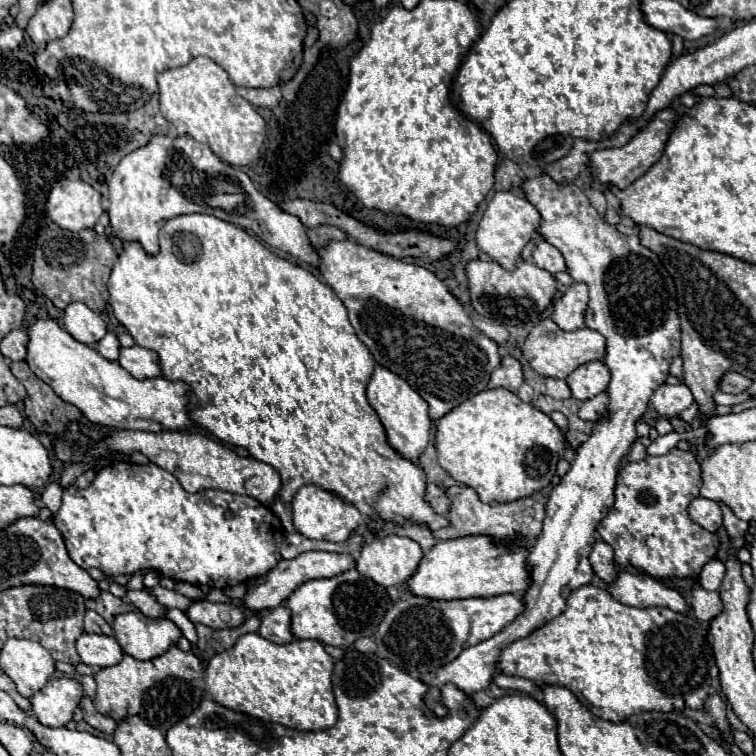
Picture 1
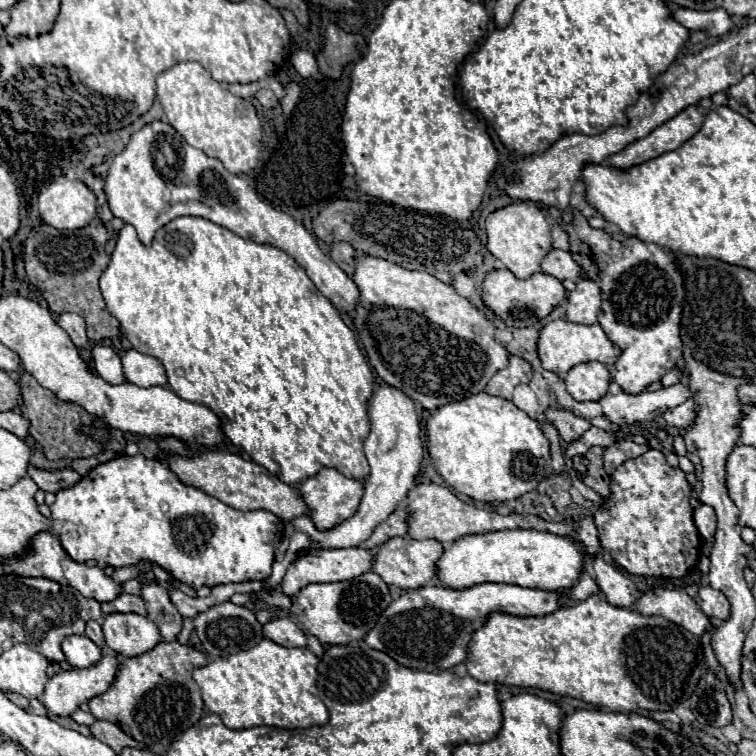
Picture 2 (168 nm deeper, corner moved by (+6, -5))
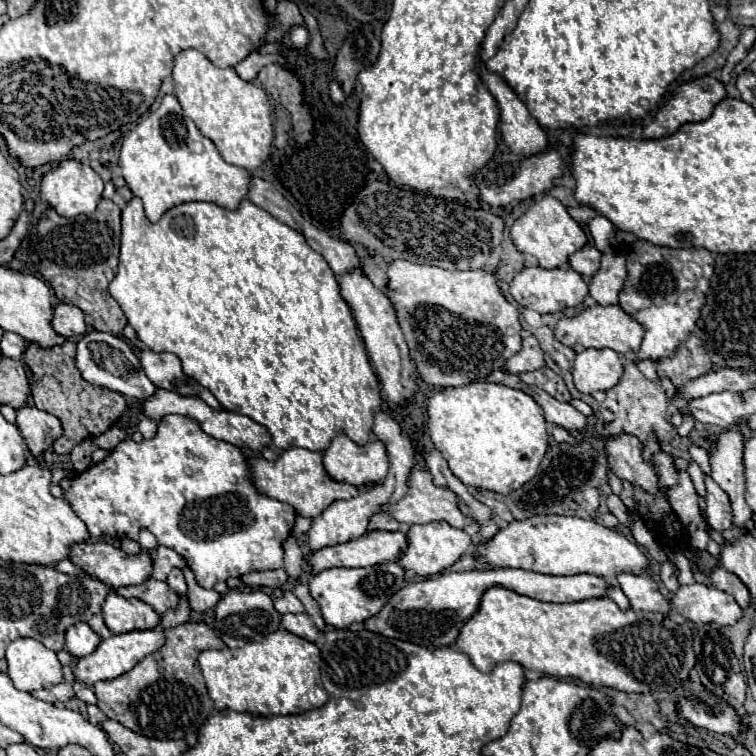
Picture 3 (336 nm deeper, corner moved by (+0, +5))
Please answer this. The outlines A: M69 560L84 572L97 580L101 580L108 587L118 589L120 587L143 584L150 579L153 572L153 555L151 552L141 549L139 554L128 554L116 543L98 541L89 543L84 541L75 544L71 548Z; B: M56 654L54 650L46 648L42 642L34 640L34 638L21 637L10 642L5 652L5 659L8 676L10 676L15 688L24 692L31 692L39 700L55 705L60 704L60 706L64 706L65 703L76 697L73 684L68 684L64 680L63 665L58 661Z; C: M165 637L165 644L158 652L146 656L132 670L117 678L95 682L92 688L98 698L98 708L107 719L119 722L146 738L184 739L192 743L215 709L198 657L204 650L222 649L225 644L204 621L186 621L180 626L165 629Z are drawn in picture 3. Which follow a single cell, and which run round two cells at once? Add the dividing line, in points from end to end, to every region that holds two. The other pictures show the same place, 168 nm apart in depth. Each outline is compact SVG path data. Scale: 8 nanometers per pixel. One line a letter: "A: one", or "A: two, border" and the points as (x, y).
A: one
B: two, border (65, 681), (48, 687), (31, 692)
C: one

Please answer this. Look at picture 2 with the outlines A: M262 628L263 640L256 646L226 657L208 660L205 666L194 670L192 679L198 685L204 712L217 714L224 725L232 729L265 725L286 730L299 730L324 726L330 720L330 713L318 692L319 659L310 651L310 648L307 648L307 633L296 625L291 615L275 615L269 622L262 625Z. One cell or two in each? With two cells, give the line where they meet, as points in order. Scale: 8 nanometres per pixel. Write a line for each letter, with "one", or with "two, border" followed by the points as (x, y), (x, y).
A: two, border (263, 637), (265, 636), (285, 647), (306, 646)

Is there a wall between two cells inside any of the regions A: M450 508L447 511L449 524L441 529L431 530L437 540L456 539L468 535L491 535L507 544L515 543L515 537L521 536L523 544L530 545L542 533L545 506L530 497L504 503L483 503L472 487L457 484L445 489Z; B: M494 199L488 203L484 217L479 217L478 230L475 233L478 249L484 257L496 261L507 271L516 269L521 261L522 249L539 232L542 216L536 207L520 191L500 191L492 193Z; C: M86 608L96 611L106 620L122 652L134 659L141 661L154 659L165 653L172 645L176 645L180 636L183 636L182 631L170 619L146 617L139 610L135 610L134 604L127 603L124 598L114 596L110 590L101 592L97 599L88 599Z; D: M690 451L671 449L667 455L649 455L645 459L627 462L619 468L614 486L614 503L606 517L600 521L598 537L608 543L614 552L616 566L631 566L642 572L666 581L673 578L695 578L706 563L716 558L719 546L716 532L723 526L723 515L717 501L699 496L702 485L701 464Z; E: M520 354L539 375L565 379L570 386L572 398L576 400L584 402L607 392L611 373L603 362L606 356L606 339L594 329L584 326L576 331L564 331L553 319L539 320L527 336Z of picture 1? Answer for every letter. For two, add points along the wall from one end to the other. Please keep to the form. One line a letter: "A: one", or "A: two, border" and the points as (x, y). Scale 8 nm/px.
A: one
B: one
C: two, border (135, 610), (122, 612), (109, 625)
D: two, border (699, 496), (688, 505), (688, 514), (703, 528), (715, 534)
E: two, border (602, 360), (597, 359), (584, 362), (565, 379)

